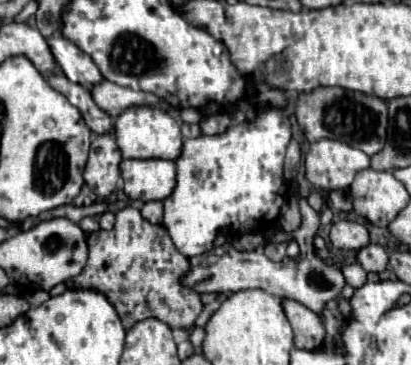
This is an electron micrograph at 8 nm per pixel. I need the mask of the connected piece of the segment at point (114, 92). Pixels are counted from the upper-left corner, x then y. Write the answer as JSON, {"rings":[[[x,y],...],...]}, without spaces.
{"rings":[[[103,81],[103,83],[99,83],[99,87],[93,87],[91,95],[93,95],[95,103],[103,111],[107,111],[113,119],[119,117],[129,107],[139,107],[139,105],[161,107],[163,105],[161,99],[157,99],[155,95],[149,95],[143,91],[133,91],[129,87],[121,87],[121,85],[111,83],[111,81]]]}

